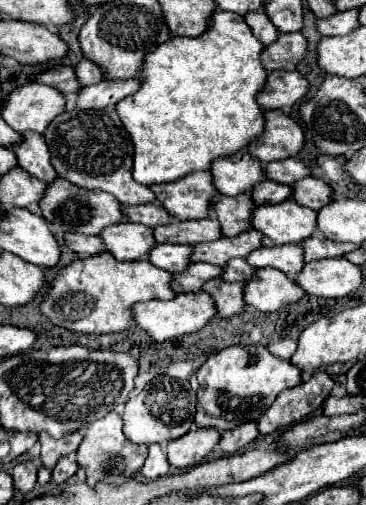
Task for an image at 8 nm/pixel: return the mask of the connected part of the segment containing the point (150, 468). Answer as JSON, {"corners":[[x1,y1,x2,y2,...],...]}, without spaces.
{"corners":[[150,444,150,452,148,452,148,458,142,466,140,476,144,480,158,480,158,478,168,474,168,468,170,468,170,464,168,464,168,458,166,458,162,446,160,444]]}

